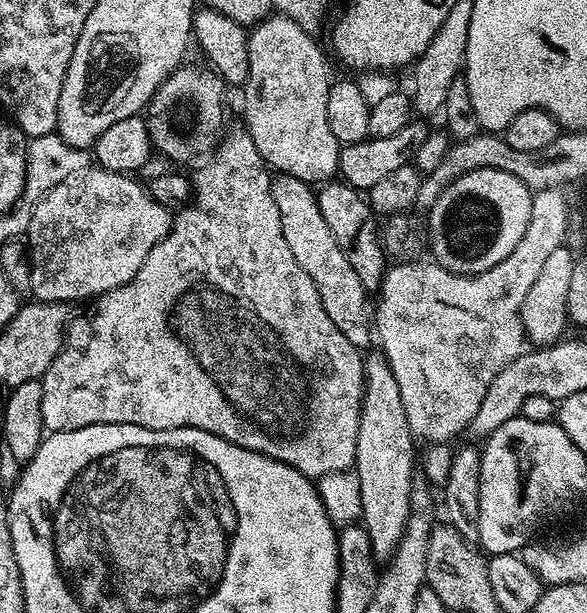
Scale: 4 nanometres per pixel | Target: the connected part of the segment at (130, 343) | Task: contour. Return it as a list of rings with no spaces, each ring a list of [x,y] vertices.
[[[238,126],[238,128],[234,128],[229,132],[230,129],[219,139],[218,146],[212,153],[214,164],[203,163],[197,169],[199,172],[193,173],[192,199],[190,203],[185,208],[177,209],[170,225],[170,232],[163,240],[156,242],[156,246],[152,246],[152,250],[148,250],[148,258],[144,258],[144,266],[140,266],[140,270],[136,270],[134,277],[124,286],[114,288],[107,292],[106,295],[97,297],[95,304],[98,305],[95,306],[94,317],[90,320],[90,333],[87,336],[80,337],[75,344],[70,344],[71,342],[63,343],[62,348],[58,351],[56,358],[52,362],[52,366],[48,366],[48,370],[42,375],[42,389],[44,390],[44,406],[42,407],[43,429],[47,433],[64,432],[68,428],[83,428],[84,426],[96,426],[97,424],[139,424],[152,430],[203,428],[208,434],[223,436],[225,440],[232,442],[236,446],[270,456],[273,460],[284,462],[311,478],[317,478],[324,474],[332,474],[332,470],[353,469],[354,459],[356,458],[356,442],[358,431],[360,430],[360,414],[362,413],[362,389],[366,382],[366,375],[362,369],[364,363],[363,353],[359,349],[354,348],[352,342],[348,342],[348,338],[344,338],[344,334],[340,334],[340,330],[336,330],[336,322],[332,322],[332,318],[328,318],[327,312],[324,311],[324,302],[320,302],[320,294],[316,290],[312,278],[306,273],[304,266],[300,266],[300,262],[296,262],[296,257],[293,256],[292,250],[284,238],[284,230],[280,226],[280,210],[276,210],[276,198],[272,198],[270,193],[272,172],[264,162],[260,150],[256,150],[256,142],[252,142],[250,133],[246,131],[245,127]]]

